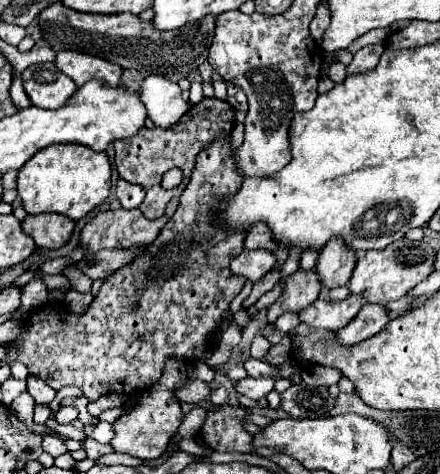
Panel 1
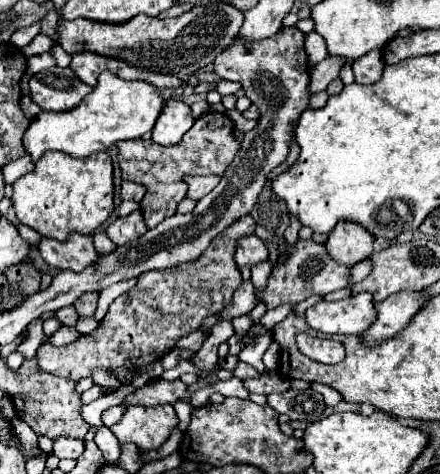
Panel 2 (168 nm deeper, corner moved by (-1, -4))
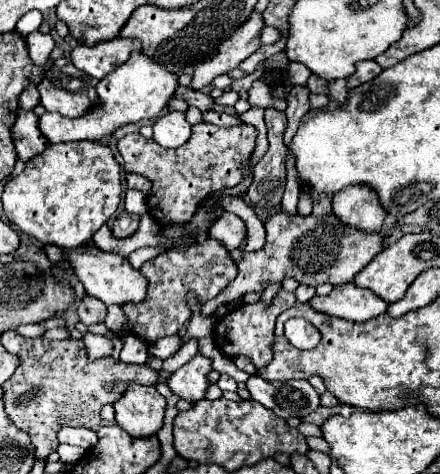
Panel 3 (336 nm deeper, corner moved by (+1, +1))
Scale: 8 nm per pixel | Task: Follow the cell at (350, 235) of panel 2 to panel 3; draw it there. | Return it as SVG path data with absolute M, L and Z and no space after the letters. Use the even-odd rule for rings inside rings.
M354 184L336 192L332 208L340 220L366 232L378 232L386 216L376 192L364 184Z

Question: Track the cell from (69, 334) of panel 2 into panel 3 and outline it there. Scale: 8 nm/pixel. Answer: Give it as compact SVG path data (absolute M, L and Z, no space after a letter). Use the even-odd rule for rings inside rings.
M84 334L84 344L88 350L88 356L92 358L104 358L112 354L112 344L98 334Z

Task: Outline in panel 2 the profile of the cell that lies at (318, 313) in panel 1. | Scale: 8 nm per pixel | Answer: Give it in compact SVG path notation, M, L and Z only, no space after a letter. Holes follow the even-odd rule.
M360 293L342 301L320 301L304 317L312 329L326 335L358 335L376 319L376 311L370 293Z

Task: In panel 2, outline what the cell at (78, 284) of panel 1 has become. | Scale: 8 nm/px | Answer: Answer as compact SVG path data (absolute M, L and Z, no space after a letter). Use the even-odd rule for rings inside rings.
M82 293L78 297L78 301L74 303L74 307L76 307L78 315L94 315L96 301L98 301L98 293Z

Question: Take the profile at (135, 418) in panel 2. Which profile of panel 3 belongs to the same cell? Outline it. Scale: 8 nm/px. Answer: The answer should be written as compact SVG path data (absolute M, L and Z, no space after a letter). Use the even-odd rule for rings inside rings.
M132 382L114 408L118 426L140 438L152 436L162 428L166 400L154 386L140 386Z

